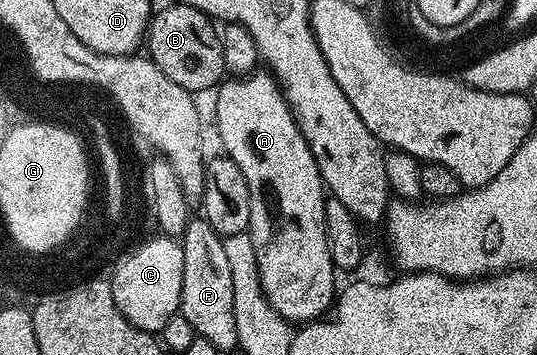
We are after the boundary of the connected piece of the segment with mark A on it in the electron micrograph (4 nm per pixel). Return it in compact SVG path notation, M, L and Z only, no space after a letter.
M270 71L235 75L224 80L215 95L215 125L223 140L222 152L231 157L237 167L241 167L241 175L245 175L245 183L249 183L249 236L253 252L257 255L261 291L265 291L265 299L273 311L277 311L277 315L286 321L310 323L322 318L326 314L323 312L332 308L337 297L337 270L329 251L325 227L328 198L325 196L323 176L319 174L317 163L297 127L295 116L283 98L279 82Z

